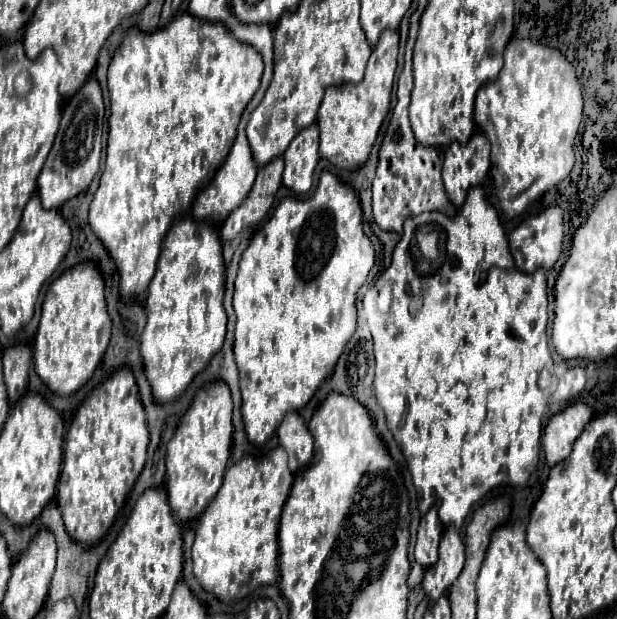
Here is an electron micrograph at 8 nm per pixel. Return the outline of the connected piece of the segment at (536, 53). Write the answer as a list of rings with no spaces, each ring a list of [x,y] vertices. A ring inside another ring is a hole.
[[[512,38],[496,82],[476,94],[474,120],[492,148],[492,180],[508,220],[562,182],[574,166],[574,140],[582,122],[582,92],[572,64],[554,48]]]

